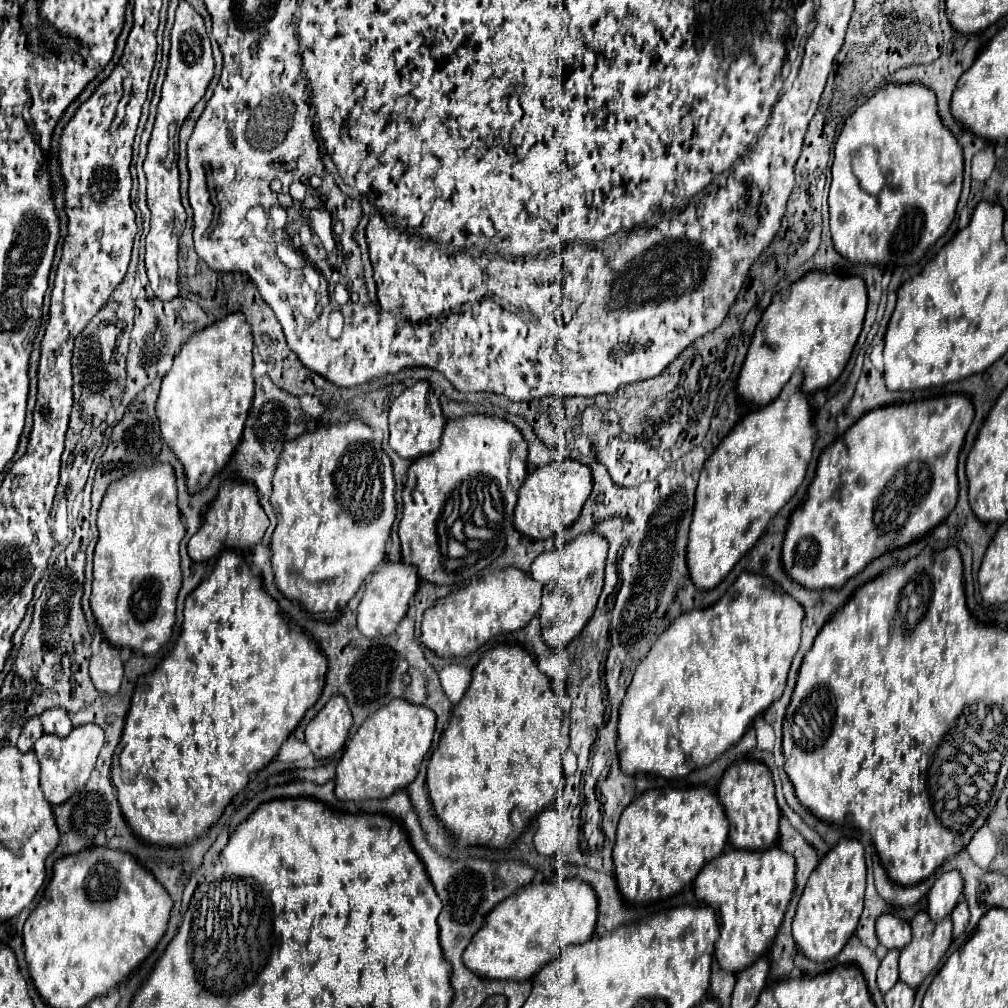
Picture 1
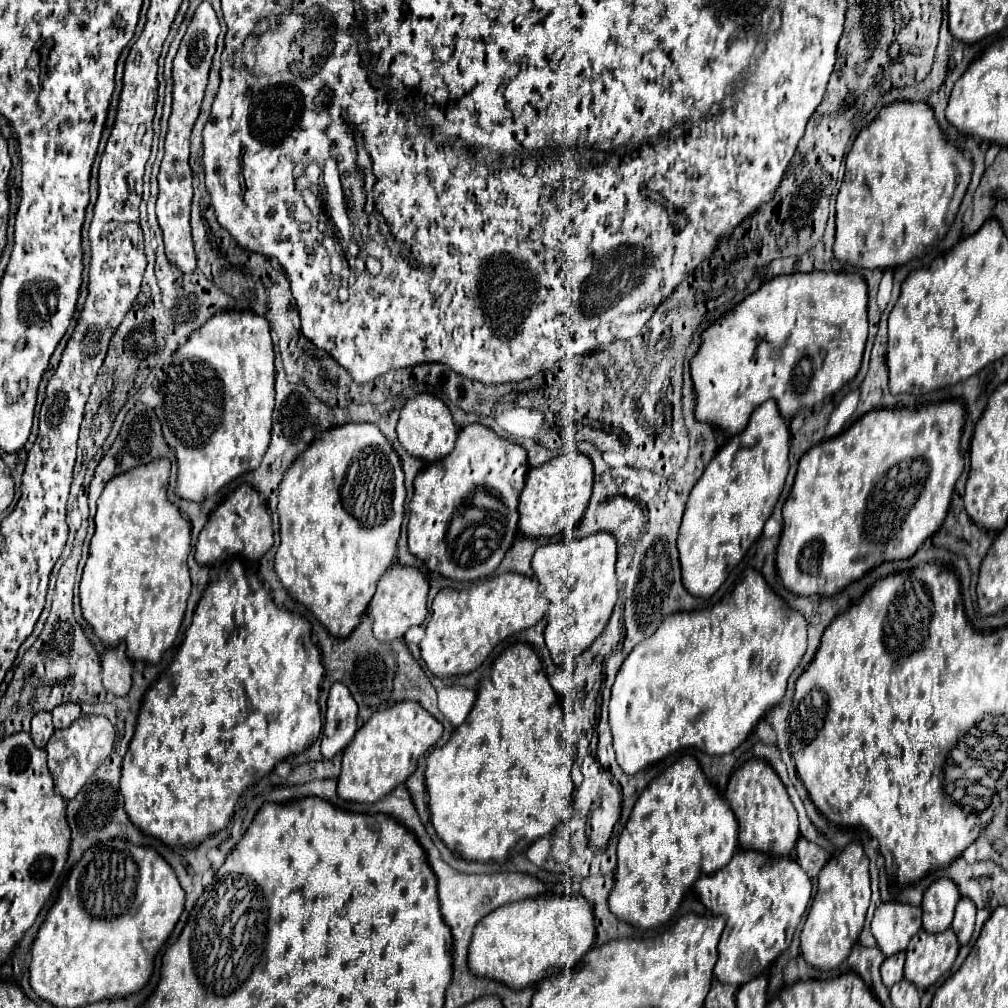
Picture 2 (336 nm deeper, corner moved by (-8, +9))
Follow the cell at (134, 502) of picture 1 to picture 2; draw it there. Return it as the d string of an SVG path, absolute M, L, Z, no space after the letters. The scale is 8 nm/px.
M156 459L152 463L128 469L112 477L96 511L96 533L90 541L90 557L86 561L80 583L80 605L84 619L92 625L96 637L106 647L126 643L130 659L158 663L162 653L174 643L178 627L184 619L186 601L190 597L190 575L186 557L190 553L190 521L180 515L180 509L168 499L170 461Z

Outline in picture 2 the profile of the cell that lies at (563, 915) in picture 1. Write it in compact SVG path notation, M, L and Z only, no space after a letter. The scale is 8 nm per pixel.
M544 895L498 907L486 915L472 935L468 965L474 975L496 979L508 987L530 987L556 971L572 969L596 939L592 907L582 895Z

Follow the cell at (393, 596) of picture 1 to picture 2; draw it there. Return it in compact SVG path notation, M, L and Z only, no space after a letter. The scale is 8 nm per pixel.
M398 563L392 565L386 571L386 575L378 581L376 595L368 605L368 615L374 619L374 637L378 641L392 641L396 637L402 637L408 631L408 627L420 625L428 615L426 595L428 595L428 581L418 569Z

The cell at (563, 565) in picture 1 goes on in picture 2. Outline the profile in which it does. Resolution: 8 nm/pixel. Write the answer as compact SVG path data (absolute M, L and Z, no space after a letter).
M594 533L584 539L568 539L538 547L532 557L532 569L542 593L550 599L546 613L546 647L556 665L570 665L574 657L586 651L594 639L604 631L616 597L618 581L614 575L616 539L612 533Z

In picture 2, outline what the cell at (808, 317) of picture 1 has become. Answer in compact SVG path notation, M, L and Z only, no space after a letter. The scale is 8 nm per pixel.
M790 273L764 283L756 293L736 305L732 313L726 313L702 333L700 351L692 359L696 419L712 423L728 435L736 435L748 425L752 411L768 399L776 399L782 417L792 417L802 405L812 409L824 397L834 395L860 369L868 337L866 305L868 289L858 273Z

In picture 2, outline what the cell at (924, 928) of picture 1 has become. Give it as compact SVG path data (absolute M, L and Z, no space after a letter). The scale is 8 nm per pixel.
M946 929L942 933L928 933L928 931L918 931L912 939L910 945L906 949L906 967L904 967L904 977L908 981L912 981L918 989L928 989L930 985L934 985L938 981L938 977L942 977L954 963L956 955L958 955L960 943L954 935L952 929Z

